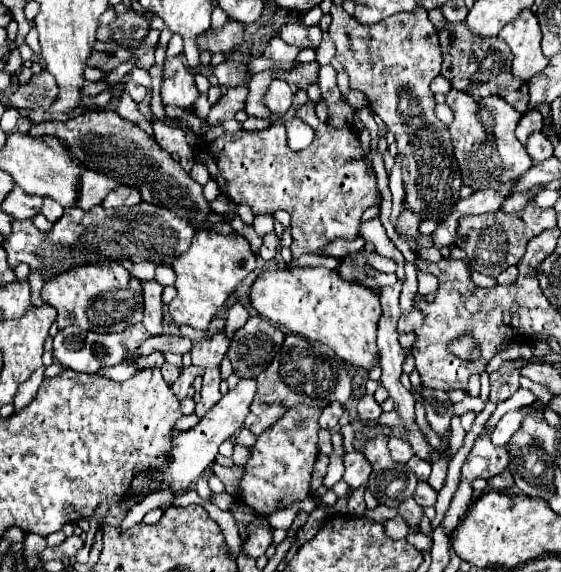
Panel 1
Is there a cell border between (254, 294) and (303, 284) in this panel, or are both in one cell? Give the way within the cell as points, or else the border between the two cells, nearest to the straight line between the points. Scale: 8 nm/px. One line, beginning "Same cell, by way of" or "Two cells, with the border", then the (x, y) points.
Same cell, by way of (278, 286)

